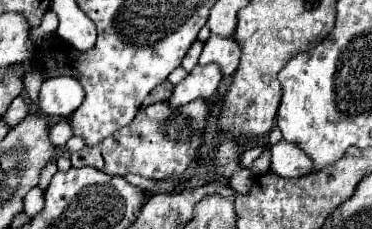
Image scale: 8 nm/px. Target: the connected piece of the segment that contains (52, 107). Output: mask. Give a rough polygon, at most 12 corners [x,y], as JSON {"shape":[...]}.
{"shape":[[72,76],[44,80],[34,112],[66,118],[82,102]]}

